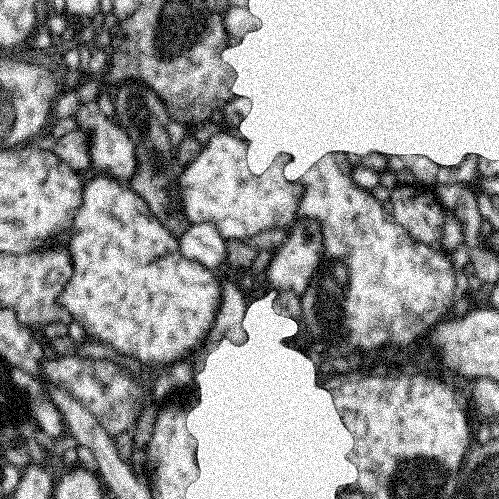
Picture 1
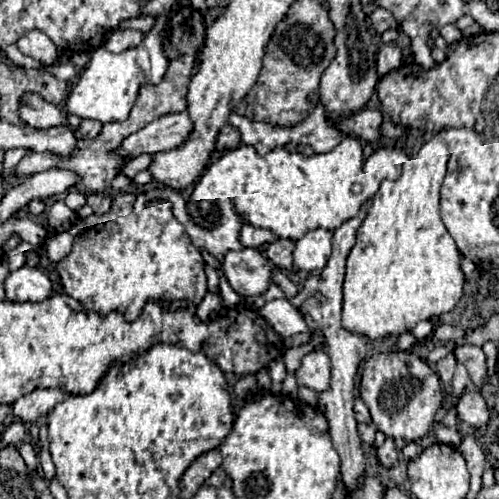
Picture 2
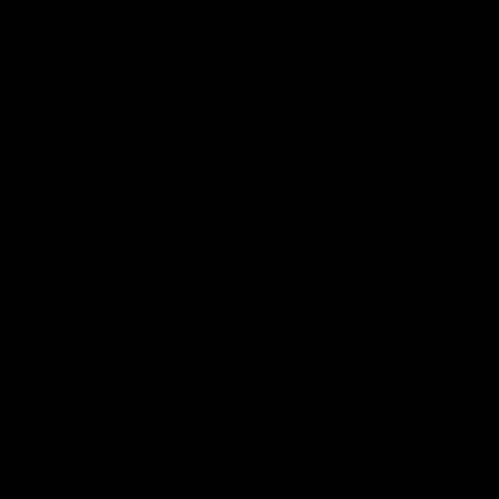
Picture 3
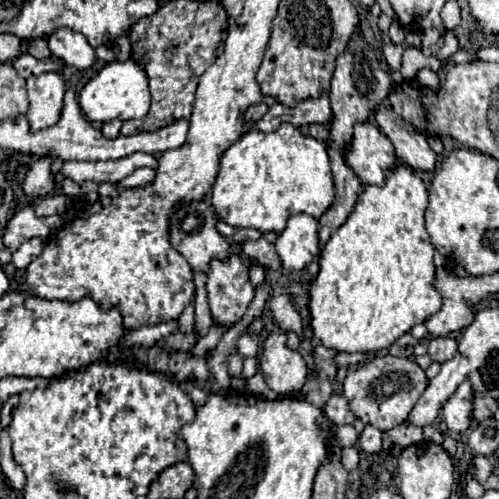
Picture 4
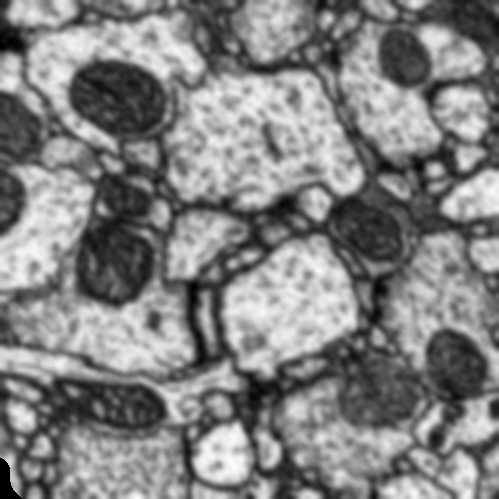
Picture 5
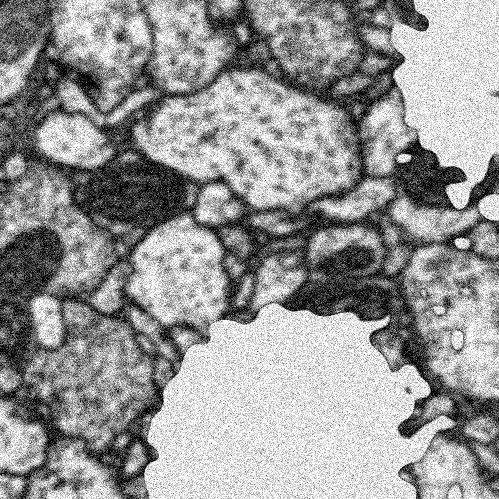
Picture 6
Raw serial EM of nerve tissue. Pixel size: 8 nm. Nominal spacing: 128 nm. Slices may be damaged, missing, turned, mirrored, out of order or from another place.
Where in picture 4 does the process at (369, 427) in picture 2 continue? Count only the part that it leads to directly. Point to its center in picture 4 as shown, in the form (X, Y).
(347, 437)

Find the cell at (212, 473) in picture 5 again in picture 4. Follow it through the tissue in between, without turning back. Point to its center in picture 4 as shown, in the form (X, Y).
(121, 92)

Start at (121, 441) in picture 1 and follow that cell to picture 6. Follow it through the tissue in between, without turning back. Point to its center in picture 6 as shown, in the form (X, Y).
(371, 63)

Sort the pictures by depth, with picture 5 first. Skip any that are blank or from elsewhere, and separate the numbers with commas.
5, 6, 1, 4, 2

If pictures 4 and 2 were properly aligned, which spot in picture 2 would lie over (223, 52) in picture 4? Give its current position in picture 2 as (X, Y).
(206, 57)

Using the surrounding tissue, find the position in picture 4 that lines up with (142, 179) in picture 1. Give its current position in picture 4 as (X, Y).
(359, 169)

